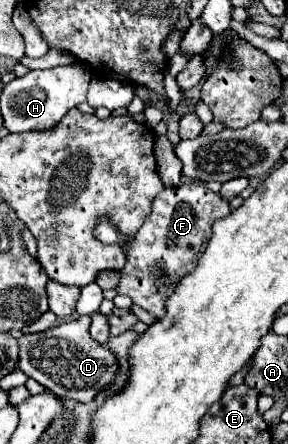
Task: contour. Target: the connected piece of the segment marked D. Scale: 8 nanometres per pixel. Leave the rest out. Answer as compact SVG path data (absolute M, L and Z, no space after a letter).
M82 315L76 321L62 323L42 333L24 335L18 339L18 367L26 377L36 379L40 385L46 387L58 399L70 399L88 403L94 395L106 387L116 375L116 357L110 349L96 343L90 333L90 315Z

